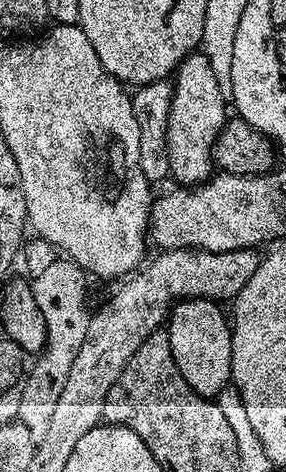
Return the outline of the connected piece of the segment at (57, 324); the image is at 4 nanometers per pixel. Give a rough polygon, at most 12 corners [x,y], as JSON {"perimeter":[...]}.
{"perimeter":[[65,257],[31,278],[46,346],[17,418],[35,441],[60,401],[91,312],[87,272]]}

